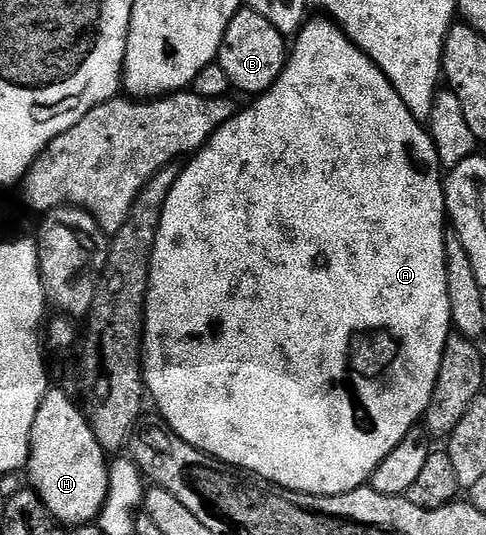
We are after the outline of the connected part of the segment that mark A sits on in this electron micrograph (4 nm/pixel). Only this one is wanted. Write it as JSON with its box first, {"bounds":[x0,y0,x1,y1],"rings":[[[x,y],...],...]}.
{"bounds":[141,19,453,497],"rings":[[[311,19],[311,20],[308,20],[308,21],[307,21],[307,22],[306,22],[306,24],[304,24],[304,26],[303,26],[303,28],[302,28],[302,29],[300,29],[300,30],[299,30],[299,32],[298,32],[298,33],[296,33],[296,34],[294,34],[294,37],[293,37],[293,44],[292,44],[292,45],[291,45],[291,46],[290,46],[290,49],[289,49],[289,52],[288,52],[288,54],[287,54],[287,61],[286,61],[286,62],[285,62],[285,64],[284,64],[284,65],[283,65],[283,70],[282,70],[282,71],[281,71],[281,75],[280,75],[280,76],[279,76],[279,78],[277,78],[277,80],[275,80],[275,82],[273,82],[273,84],[272,84],[272,85],[271,85],[271,86],[270,86],[270,87],[268,87],[268,89],[266,89],[266,91],[264,91],[264,93],[260,93],[260,94],[258,94],[258,96],[256,96],[256,97],[255,97],[255,98],[254,98],[254,100],[252,100],[252,101],[255,101],[255,102],[253,102],[253,103],[252,103],[252,105],[251,105],[251,106],[249,106],[249,107],[248,107],[248,109],[243,109],[243,108],[240,108],[240,109],[239,109],[239,110],[238,110],[238,111],[236,111],[236,112],[235,112],[235,113],[234,113],[234,115],[233,115],[233,116],[231,116],[231,117],[230,117],[230,119],[228,119],[228,120],[227,120],[227,121],[226,121],[226,123],[225,123],[225,124],[224,124],[224,125],[222,125],[222,126],[221,126],[221,127],[220,127],[220,129],[216,129],[216,130],[215,130],[215,132],[214,132],[214,133],[212,133],[212,134],[211,134],[211,138],[209,138],[209,139],[208,139],[208,141],[207,141],[207,142],[205,142],[205,143],[204,143],[204,144],[203,144],[203,148],[202,148],[202,149],[200,149],[200,150],[198,150],[198,152],[196,152],[196,153],[195,153],[195,154],[194,154],[194,156],[192,156],[192,157],[191,157],[191,158],[190,158],[190,160],[188,160],[188,161],[191,161],[191,160],[192,160],[192,161],[191,161],[191,162],[189,162],[189,163],[188,163],[188,165],[187,165],[187,166],[186,166],[186,165],[185,165],[185,164],[184,164],[184,165],[183,165],[183,166],[182,166],[182,169],[181,169],[181,172],[180,172],[180,174],[179,174],[179,178],[178,178],[178,179],[176,179],[176,180],[175,180],[175,182],[174,182],[174,183],[173,183],[173,191],[169,191],[169,199],[165,199],[165,211],[161,211],[161,223],[160,223],[160,224],[159,224],[159,226],[158,226],[158,227],[157,227],[157,231],[156,231],[156,232],[155,232],[155,246],[154,246],[154,247],[153,247],[153,251],[152,251],[152,252],[151,252],[151,278],[150,278],[150,279],[149,279],[149,283],[148,283],[148,284],[147,284],[147,304],[146,304],[146,306],[145,306],[145,308],[144,308],[144,311],[143,311],[143,356],[142,356],[142,358],[141,358],[141,360],[142,360],[142,362],[143,362],[143,383],[144,383],[144,386],[145,386],[145,389],[146,389],[146,392],[147,392],[147,393],[148,393],[148,394],[149,394],[149,397],[150,397],[150,400],[151,400],[151,397],[152,397],[152,399],[153,399],[153,400],[155,400],[155,405],[156,405],[156,407],[157,407],[157,408],[159,408],[159,413],[160,413],[160,415],[161,415],[161,416],[163,416],[163,417],[164,417],[164,418],[163,418],[163,417],[160,417],[160,418],[162,418],[162,420],[163,420],[163,421],[164,421],[164,422],[165,422],[165,424],[166,424],[166,426],[167,426],[167,428],[168,428],[168,429],[172,429],[172,430],[173,430],[173,432],[175,432],[175,433],[176,433],[176,435],[178,435],[178,436],[179,436],[179,437],[180,437],[180,438],[181,438],[181,439],[185,439],[185,443],[189,443],[189,444],[190,444],[190,445],[192,445],[192,446],[193,446],[193,447],[197,447],[197,448],[198,448],[198,449],[199,449],[199,450],[200,450],[200,451],[202,451],[202,452],[203,452],[203,453],[208,453],[208,454],[209,454],[209,456],[210,456],[210,457],[215,457],[215,458],[216,458],[216,459],[217,459],[217,460],[218,460],[218,461],[223,461],[223,462],[225,462],[225,463],[226,463],[226,464],[227,464],[227,465],[235,465],[235,466],[236,466],[236,467],[238,467],[238,469],[246,469],[246,470],[247,470],[247,472],[249,472],[249,473],[256,473],[256,474],[257,474],[257,475],[258,475],[258,477],[264,477],[264,478],[265,478],[265,479],[266,479],[266,480],[267,480],[267,481],[272,481],[272,482],[273,482],[273,483],[274,483],[274,484],[275,484],[275,485],[279,485],[279,486],[280,486],[280,487],[282,487],[282,488],[283,488],[283,489],[291,489],[291,490],[292,490],[292,491],[294,491],[294,492],[295,492],[295,493],[308,493],[308,494],[309,494],[309,495],[313,495],[313,496],[314,496],[314,497],[332,497],[332,496],[333,496],[333,495],[341,495],[341,494],[342,494],[342,493],[348,493],[348,492],[349,492],[349,491],[353,491],[353,490],[354,490],[354,489],[362,489],[362,488],[364,488],[364,486],[366,486],[366,485],[367,485],[367,484],[368,484],[368,482],[370,482],[370,479],[371,479],[371,476],[372,476],[372,475],[373,475],[373,471],[374,471],[374,470],[375,470],[375,468],[376,468],[376,467],[377,467],[377,463],[381,463],[381,459],[385,459],[385,455],[389,455],[389,451],[393,451],[393,447],[397,447],[397,443],[401,443],[401,439],[405,439],[405,435],[409,435],[409,431],[410,431],[410,430],[411,430],[411,429],[414,429],[414,428],[416,428],[416,426],[418,426],[418,425],[419,425],[419,424],[420,424],[420,422],[422,422],[422,419],[423,419],[423,415],[424,415],[424,413],[426,413],[426,412],[427,412],[427,408],[428,408],[428,407],[429,407],[429,399],[433,399],[433,387],[434,387],[434,386],[435,386],[435,384],[436,384],[436,383],[437,383],[437,375],[438,375],[438,374],[439,374],[439,372],[440,372],[440,371],[441,371],[441,355],[442,355],[442,354],[443,354],[443,352],[444,352],[444,351],[445,351],[445,343],[446,343],[446,342],[447,342],[447,338],[448,338],[448,337],[450,337],[450,336],[452,336],[452,333],[453,333],[453,326],[452,326],[452,323],[451,323],[451,312],[450,312],[450,311],[449,311],[449,287],[448,287],[448,286],[447,286],[447,280],[446,280],[446,279],[445,279],[445,263],[446,263],[446,262],[447,262],[447,260],[446,260],[446,259],[445,259],[445,243],[446,243],[446,242],[447,242],[447,237],[446,237],[446,236],[445,236],[445,232],[444,232],[444,233],[443,233],[443,221],[444,221],[444,225],[445,225],[445,222],[446,222],[446,221],[447,221],[447,220],[448,220],[448,215],[447,215],[447,194],[446,194],[446,192],[445,192],[445,173],[444,173],[444,170],[443,170],[443,169],[442,169],[442,168],[441,168],[441,166],[440,166],[440,164],[439,164],[439,156],[438,156],[438,155],[437,155],[437,151],[436,151],[436,150],[435,150],[435,144],[434,144],[434,143],[433,143],[433,139],[432,139],[432,138],[431,138],[431,135],[430,135],[430,132],[428,132],[428,130],[427,130],[427,129],[426,129],[426,128],[424,128],[424,126],[423,126],[423,125],[422,125],[422,124],[421,124],[421,121],[420,121],[420,118],[417,118],[417,117],[415,117],[415,116],[413,116],[413,114],[412,114],[412,113],[411,113],[411,112],[410,112],[410,111],[409,111],[409,107],[405,107],[405,103],[401,103],[401,95],[397,95],[397,91],[396,91],[396,90],[395,90],[395,88],[394,88],[394,87],[393,87],[393,83],[389,83],[389,79],[385,79],[385,75],[384,75],[384,74],[383,74],[383,72],[382,72],[382,71],[381,71],[381,67],[377,67],[377,63],[373,63],[373,59],[369,59],[369,55],[365,55],[365,54],[364,54],[364,53],[362,53],[362,52],[361,52],[361,50],[360,50],[360,49],[359,49],[359,48],[358,48],[358,47],[357,47],[357,46],[355,46],[355,44],[354,44],[354,43],[353,43],[353,42],[351,42],[351,40],[349,40],[349,38],[348,38],[348,37],[347,37],[347,36],[345,36],[345,35],[344,35],[344,34],[343,34],[343,32],[341,32],[341,30],[340,30],[340,29],[339,29],[339,27],[338,27],[338,25],[336,25],[336,24],[335,24],[335,22],[334,22],[334,21],[332,21],[332,20],[330,20],[330,19],[319,19],[319,20],[323,20],[323,21],[314,21],[314,19]]]}

